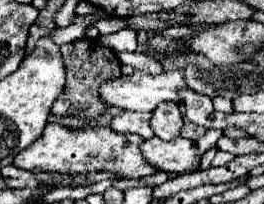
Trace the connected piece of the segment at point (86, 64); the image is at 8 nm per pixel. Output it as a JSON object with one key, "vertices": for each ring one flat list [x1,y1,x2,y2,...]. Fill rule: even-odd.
{"vertices":[[77,40,73,44,61,46,61,56,63,64,67,68,67,84,63,94,57,98,53,104,53,114,55,116,75,116,81,120,95,120,103,116,109,110,109,104,105,104,97,92,97,88,111,78,121,76,121,62,117,60,117,54,105,46,101,46,97,40]]}

